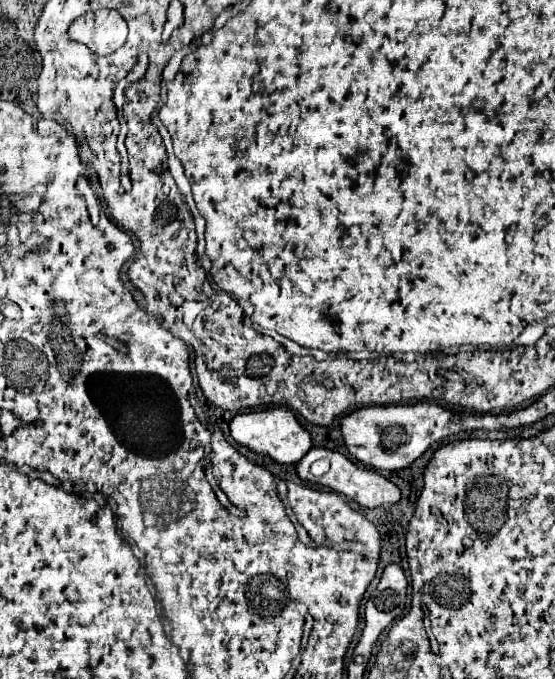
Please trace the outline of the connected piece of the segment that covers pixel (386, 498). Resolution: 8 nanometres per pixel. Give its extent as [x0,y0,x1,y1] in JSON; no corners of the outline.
[295,446,401,508]

